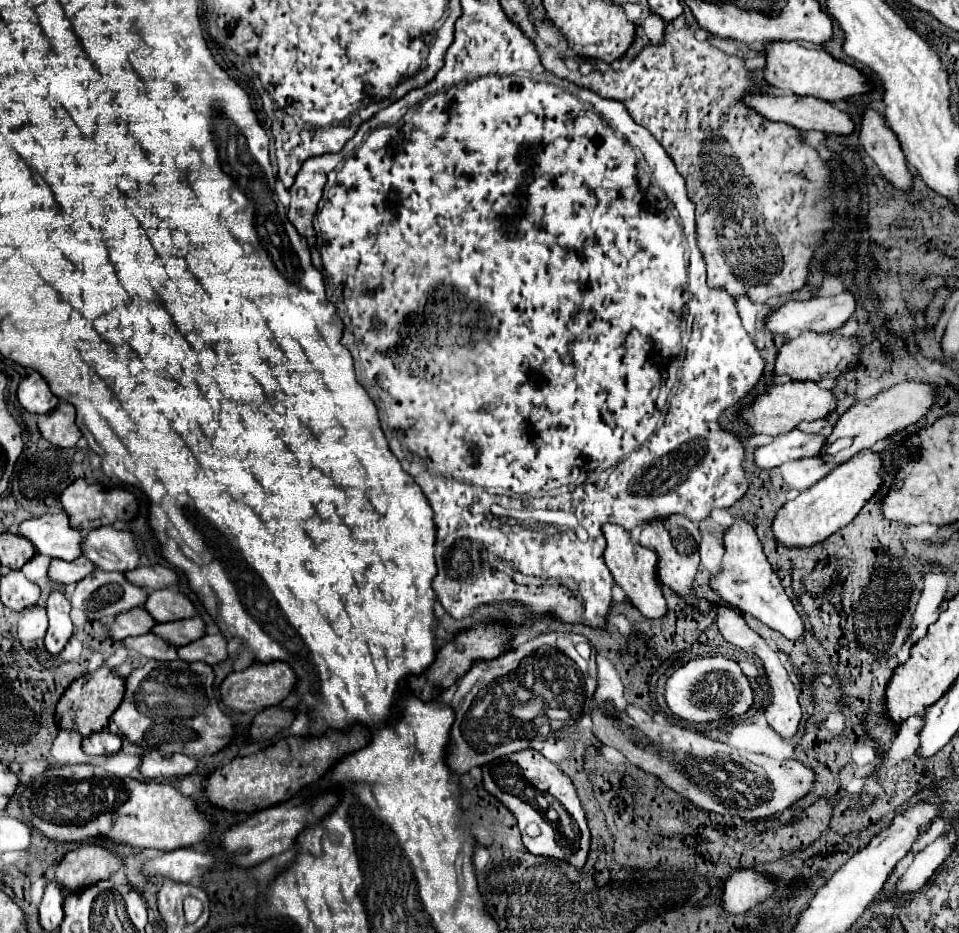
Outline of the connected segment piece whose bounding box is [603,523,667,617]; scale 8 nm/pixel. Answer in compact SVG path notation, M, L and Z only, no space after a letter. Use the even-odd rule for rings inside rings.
M605 523L603 525L603 535L607 539L607 547L605 547L605 565L609 567L611 575L615 577L615 581L625 589L627 597L631 599L631 603L645 615L645 617L663 617L667 613L667 603L663 599L661 587L655 579L655 565L657 565L657 555L653 551L649 551L647 547L643 547L631 531L613 525L613 523Z

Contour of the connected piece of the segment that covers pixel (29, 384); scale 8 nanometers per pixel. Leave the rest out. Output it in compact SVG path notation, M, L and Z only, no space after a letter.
M37 371L29 373L29 377L25 377L17 389L17 399L19 403L29 411L29 413L49 413L57 407L59 399L51 393L47 381L37 375Z

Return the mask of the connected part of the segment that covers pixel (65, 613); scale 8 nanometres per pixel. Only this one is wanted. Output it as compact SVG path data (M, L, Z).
M53 589L47 599L49 631L45 635L45 647L51 655L59 655L73 635L73 623L69 611L71 611L69 599L61 591Z

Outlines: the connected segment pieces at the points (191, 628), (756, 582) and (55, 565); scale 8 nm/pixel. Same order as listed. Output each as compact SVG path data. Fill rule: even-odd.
M193 617L193 619L157 623L153 627L153 633L159 633L163 639L169 639L169 643L177 643L177 647L183 647L205 635L205 621L201 617Z
M739 519L735 521L725 533L725 557L723 557L723 571L719 577L711 579L711 587L719 593L725 601L729 601L739 611L757 617L767 627L783 633L791 641L803 641L805 625L801 615L797 613L795 605L787 597L781 579L773 571L771 563L767 561L761 543L753 531L753 527Z
M79 557L75 561L53 559L51 565L49 565L49 577L53 581L63 583L63 585L73 585L73 583L85 579L93 571L95 571L95 565L85 557Z

